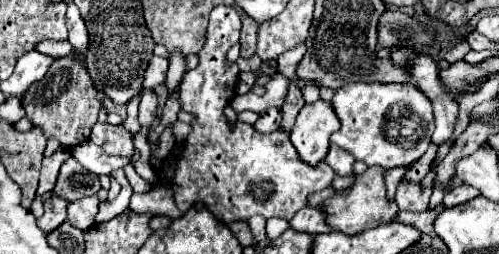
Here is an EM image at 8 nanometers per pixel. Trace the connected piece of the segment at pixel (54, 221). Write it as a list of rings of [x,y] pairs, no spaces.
[[[53,193],[53,195],[45,201],[45,213],[43,213],[43,217],[37,219],[37,225],[39,225],[45,233],[49,233],[49,231],[53,231],[55,227],[59,227],[65,219],[67,219],[67,201],[61,199],[61,197],[57,197],[57,195]]]

